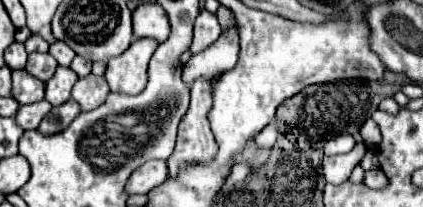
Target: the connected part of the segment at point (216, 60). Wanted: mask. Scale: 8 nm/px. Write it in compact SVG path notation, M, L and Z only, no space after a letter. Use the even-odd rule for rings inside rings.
M230 27L226 29L214 43L212 47L204 49L202 53L192 55L192 59L184 65L184 73L182 79L192 85L200 75L212 75L212 79L216 79L218 75L234 69L236 61L238 61L238 27Z

